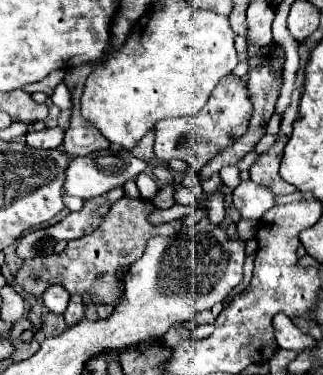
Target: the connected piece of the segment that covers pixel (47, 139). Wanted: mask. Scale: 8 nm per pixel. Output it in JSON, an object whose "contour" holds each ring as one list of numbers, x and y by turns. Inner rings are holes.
{"contour":[[59,127,27,133,29,147,37,147,37,149,55,149,61,145,61,141,63,141,63,131]]}

